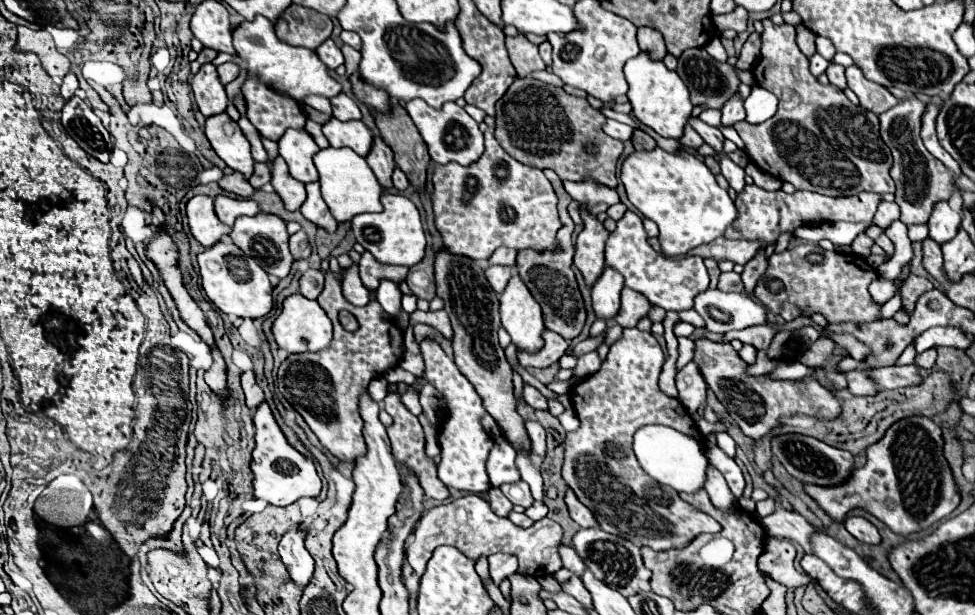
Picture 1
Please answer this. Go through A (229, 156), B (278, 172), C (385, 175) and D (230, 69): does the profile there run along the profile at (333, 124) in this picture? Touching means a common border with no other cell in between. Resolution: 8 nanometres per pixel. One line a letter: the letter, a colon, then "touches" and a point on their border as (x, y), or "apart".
A: apart
B: apart
C: touches (370, 148)
D: apart

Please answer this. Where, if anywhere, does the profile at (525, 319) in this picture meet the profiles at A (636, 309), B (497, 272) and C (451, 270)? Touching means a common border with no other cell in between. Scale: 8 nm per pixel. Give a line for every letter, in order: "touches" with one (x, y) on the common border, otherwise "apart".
A: apart
B: touches (507, 283)
C: touches (499, 310)

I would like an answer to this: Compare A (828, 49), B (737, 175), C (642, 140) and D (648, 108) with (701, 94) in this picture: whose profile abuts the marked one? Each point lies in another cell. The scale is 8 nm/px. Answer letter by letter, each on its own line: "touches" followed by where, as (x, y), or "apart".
A: apart
B: apart
C: apart
D: touches (685, 86)

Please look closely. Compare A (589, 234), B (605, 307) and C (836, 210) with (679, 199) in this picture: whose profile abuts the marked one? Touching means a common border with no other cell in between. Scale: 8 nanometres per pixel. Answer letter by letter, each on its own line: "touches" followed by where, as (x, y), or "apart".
A: apart
B: apart
C: touches (735, 219)

